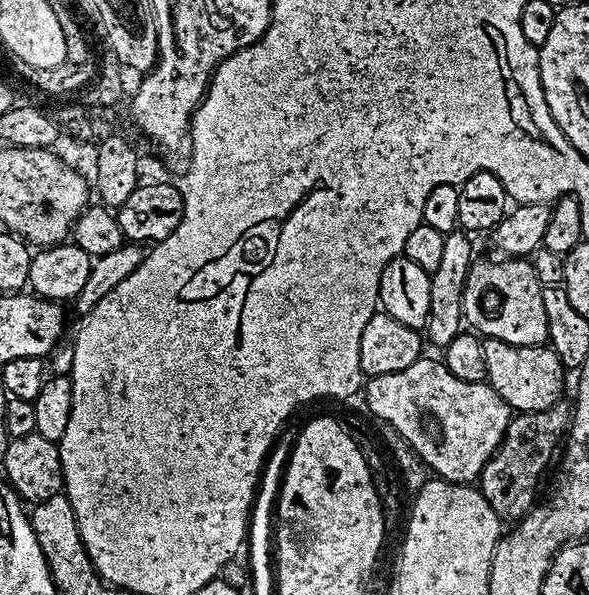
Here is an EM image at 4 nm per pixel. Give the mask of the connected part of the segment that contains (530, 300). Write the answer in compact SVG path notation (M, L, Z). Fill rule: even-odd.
M497 259L501 261L480 261L474 260L466 277L466 283L462 291L462 315L467 322L470 330L476 331L482 338L492 339L494 341L502 341L503 343L511 343L512 345L545 345L549 339L547 331L547 311L543 311L543 288L541 281L535 275L532 264L525 259Z

